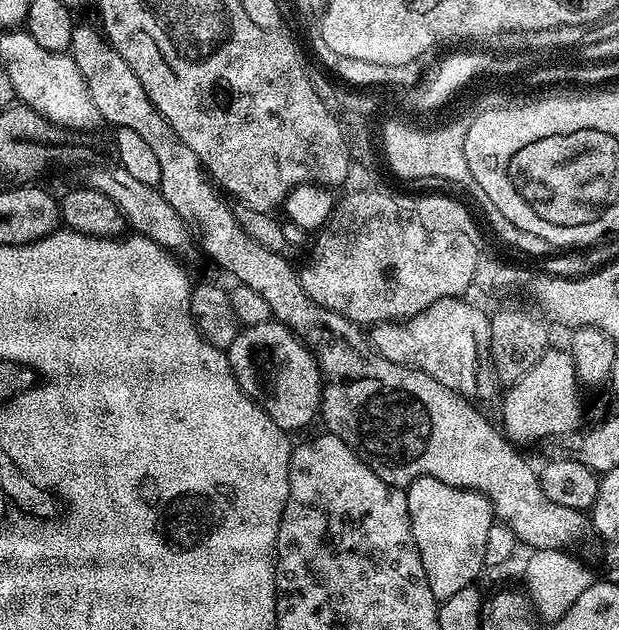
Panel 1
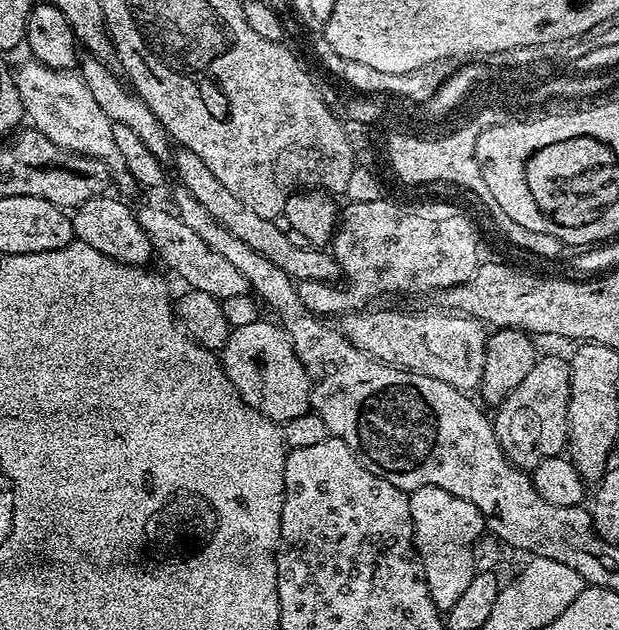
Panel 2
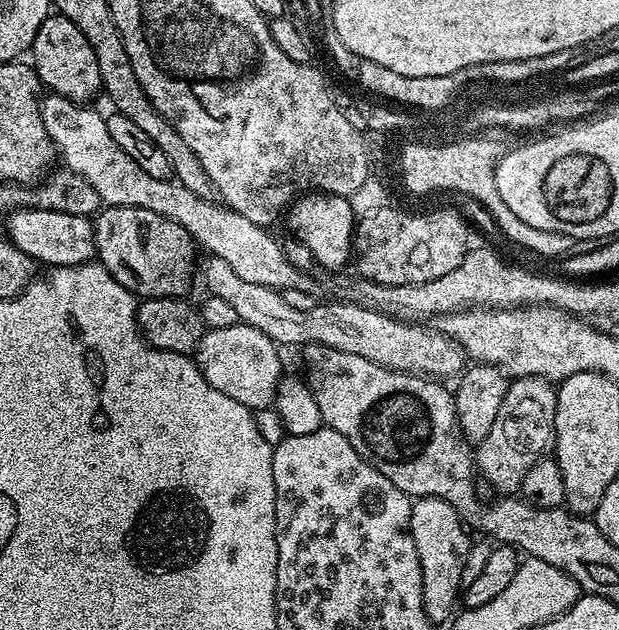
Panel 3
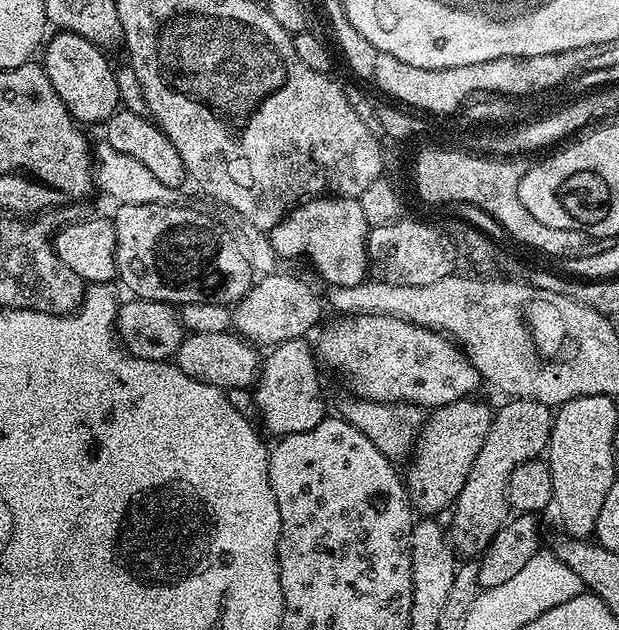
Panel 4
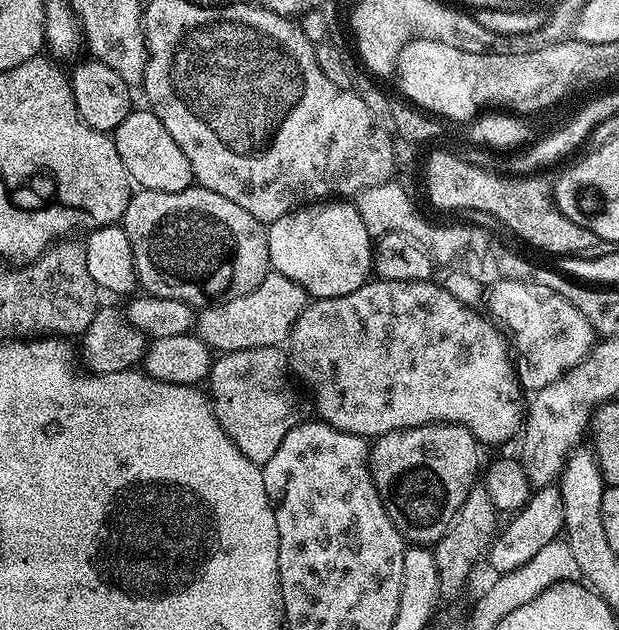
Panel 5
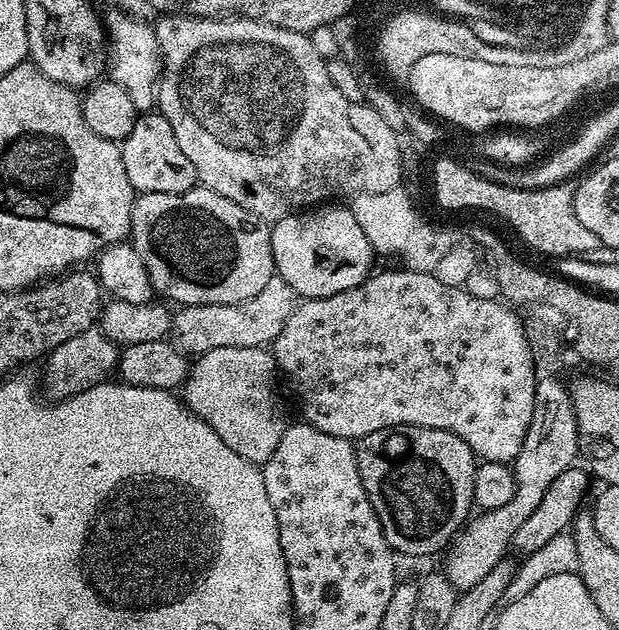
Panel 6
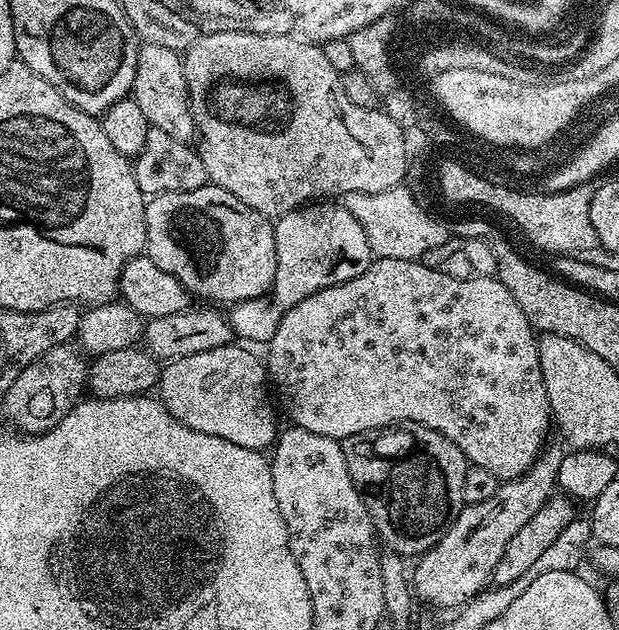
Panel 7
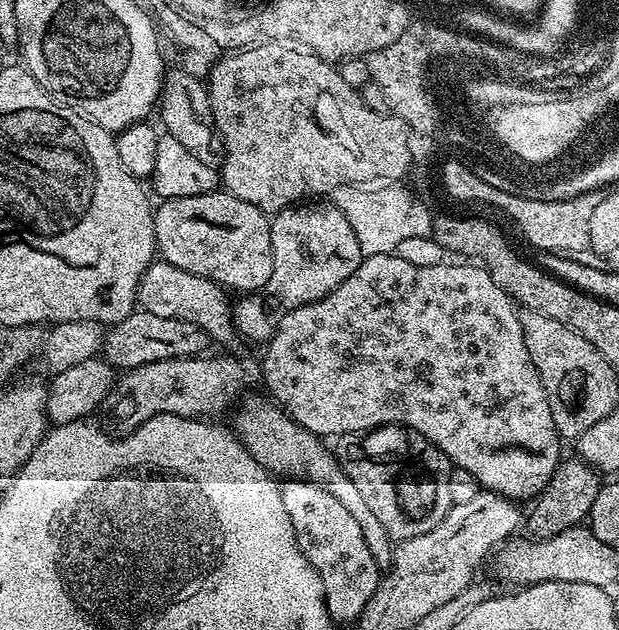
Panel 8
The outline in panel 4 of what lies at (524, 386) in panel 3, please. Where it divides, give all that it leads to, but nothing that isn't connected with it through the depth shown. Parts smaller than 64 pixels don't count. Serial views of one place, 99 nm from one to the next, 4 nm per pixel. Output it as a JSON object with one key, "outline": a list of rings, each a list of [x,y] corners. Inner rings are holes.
{"outline":[[[512,398],[499,409],[495,409],[492,425],[486,434],[486,442],[482,442],[482,450],[478,450],[478,458],[474,458],[474,466],[470,466],[470,474],[466,474],[466,486],[458,494],[456,503],[450,509],[450,543],[453,552],[460,558],[479,558],[490,546],[494,534],[502,530],[502,526],[510,519],[510,509],[506,498],[506,482],[510,474],[514,474],[514,466],[522,466],[522,462],[537,459],[547,449],[548,439],[552,433],[553,409],[537,400]]]}

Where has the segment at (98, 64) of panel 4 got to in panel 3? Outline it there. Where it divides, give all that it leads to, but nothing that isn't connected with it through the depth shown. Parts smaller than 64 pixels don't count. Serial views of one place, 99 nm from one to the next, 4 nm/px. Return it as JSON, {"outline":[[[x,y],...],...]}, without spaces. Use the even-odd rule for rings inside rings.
{"outline":[[[49,14],[45,18],[42,26],[38,26],[38,34],[34,34],[30,63],[36,69],[41,85],[49,93],[77,102],[92,102],[96,95],[101,95],[102,74],[98,74],[98,58],[94,58],[94,50],[90,50],[86,34],[82,34],[82,30],[78,30],[70,18],[59,14]]]}

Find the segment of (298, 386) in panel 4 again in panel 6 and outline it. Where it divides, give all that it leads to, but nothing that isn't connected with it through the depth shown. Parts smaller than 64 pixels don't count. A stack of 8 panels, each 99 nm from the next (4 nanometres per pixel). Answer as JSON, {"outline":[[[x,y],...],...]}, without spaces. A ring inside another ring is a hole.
{"outline":[[[223,347],[210,350],[201,353],[189,367],[182,398],[189,411],[207,422],[230,450],[260,466],[269,460],[288,425],[282,400],[278,396],[276,376],[278,377],[276,359],[265,347]]]}

